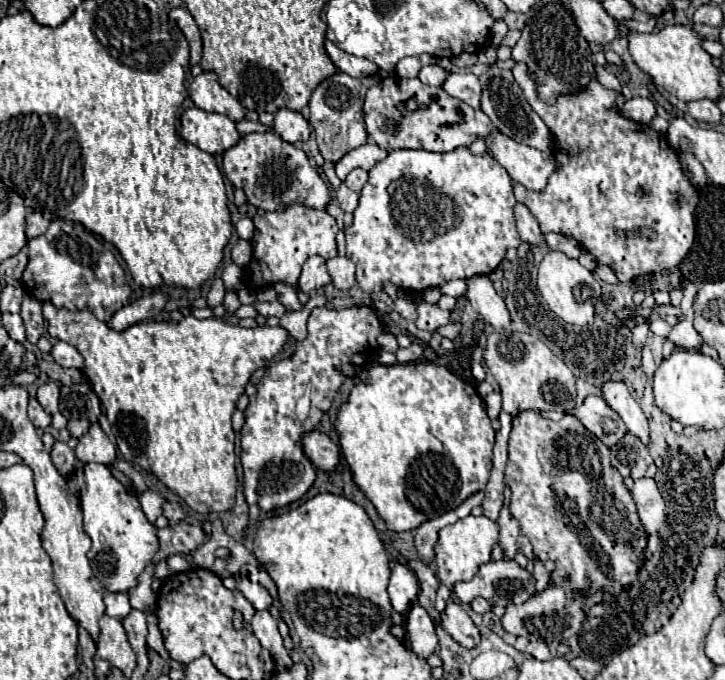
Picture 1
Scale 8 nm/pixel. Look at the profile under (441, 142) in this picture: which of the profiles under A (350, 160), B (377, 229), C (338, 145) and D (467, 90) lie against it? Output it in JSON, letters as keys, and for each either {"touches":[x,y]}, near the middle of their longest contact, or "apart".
{"A":{"touches":[378,145]},"B":{"touches":[428,150]},"C":{"touches":[363,110]},"D":{"touches":[459,99]}}

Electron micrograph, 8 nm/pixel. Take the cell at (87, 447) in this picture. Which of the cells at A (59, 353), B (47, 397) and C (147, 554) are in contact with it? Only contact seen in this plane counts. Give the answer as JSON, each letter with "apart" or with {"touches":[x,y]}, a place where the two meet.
{"A":"apart","B":"apart","C":{"touches":[95,462]}}

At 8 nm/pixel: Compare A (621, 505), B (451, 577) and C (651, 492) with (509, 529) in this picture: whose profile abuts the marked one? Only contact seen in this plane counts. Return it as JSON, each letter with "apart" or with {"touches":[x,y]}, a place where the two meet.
{"A":{"touches":[514,518]},"B":{"touches":[498,531]},"C":"apart"}

